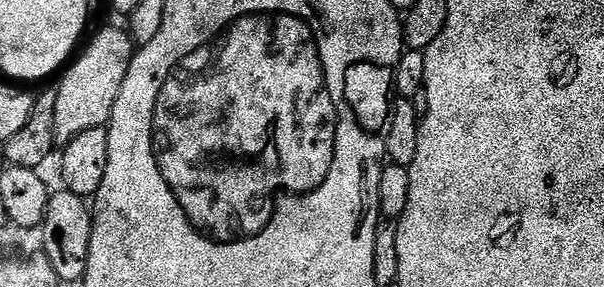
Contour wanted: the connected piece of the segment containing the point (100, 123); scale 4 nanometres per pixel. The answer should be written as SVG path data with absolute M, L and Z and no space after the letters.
M114 26L100 31L90 43L88 42L85 43L86 51L84 46L81 53L65 67L61 75L62 83L57 83L56 86L58 95L56 96L54 137L62 144L71 142L76 136L80 136L80 132L88 132L92 128L103 128L109 123L112 108L124 84L124 76L128 76L130 61L136 53L134 39L125 29L117 30Z

